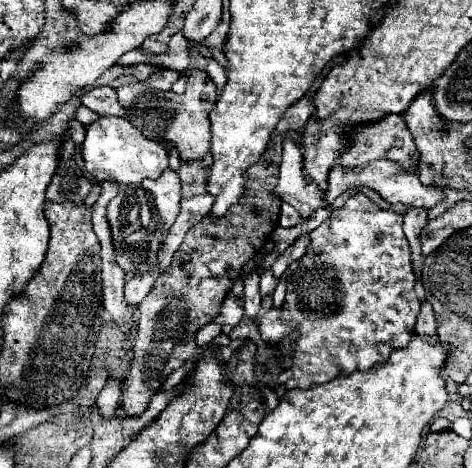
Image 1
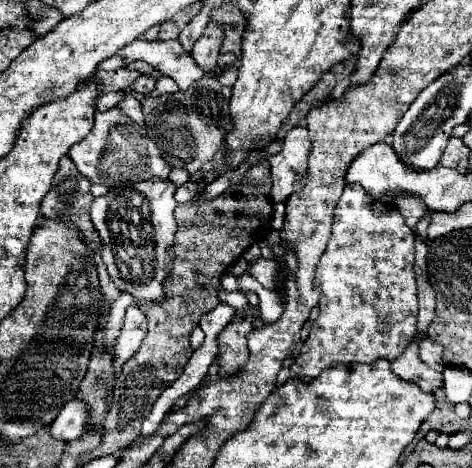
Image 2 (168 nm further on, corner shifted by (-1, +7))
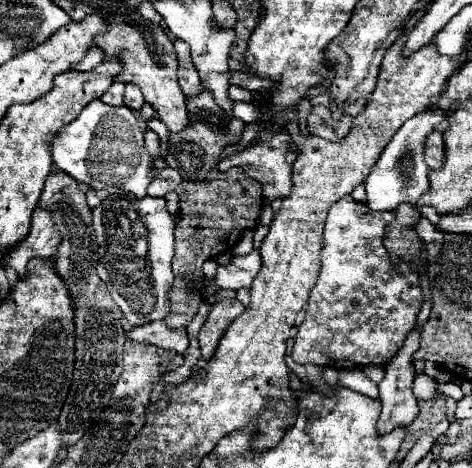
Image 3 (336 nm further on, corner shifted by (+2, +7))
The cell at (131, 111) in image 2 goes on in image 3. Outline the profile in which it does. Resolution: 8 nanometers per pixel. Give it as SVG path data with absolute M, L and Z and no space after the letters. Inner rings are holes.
M145 130L145 144L147 144L147 150L153 158L159 156L159 136L153 132L153 130Z

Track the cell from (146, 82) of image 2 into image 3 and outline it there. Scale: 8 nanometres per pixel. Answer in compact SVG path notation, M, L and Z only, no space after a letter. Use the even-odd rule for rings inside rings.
M127 84L125 88L125 104L129 108L141 108L143 106L143 94L139 92L139 88L135 88L135 84Z

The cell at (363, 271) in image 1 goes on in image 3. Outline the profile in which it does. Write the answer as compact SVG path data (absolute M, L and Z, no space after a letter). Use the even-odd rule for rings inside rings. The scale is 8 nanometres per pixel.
M343 196L329 208L325 222L325 244L321 248L321 274L311 288L307 304L307 318L299 326L291 358L299 364L315 364L323 368L351 370L369 364L387 364L395 352L403 346L409 330L417 322L419 308L423 304L423 292L419 276L413 264L393 262L391 254L383 246L387 238L387 226L395 220L395 212L371 212L365 202L355 202L351 196Z

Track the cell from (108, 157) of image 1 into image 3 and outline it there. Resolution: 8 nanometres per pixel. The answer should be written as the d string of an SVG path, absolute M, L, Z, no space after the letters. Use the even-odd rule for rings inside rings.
M93 100L83 112L63 128L53 140L53 162L59 170L73 176L77 182L91 186L93 190L107 190L109 194L133 194L145 196L147 186L167 166L165 160L151 158L143 140L143 118L139 112L131 112L127 106L109 106L101 100Z

